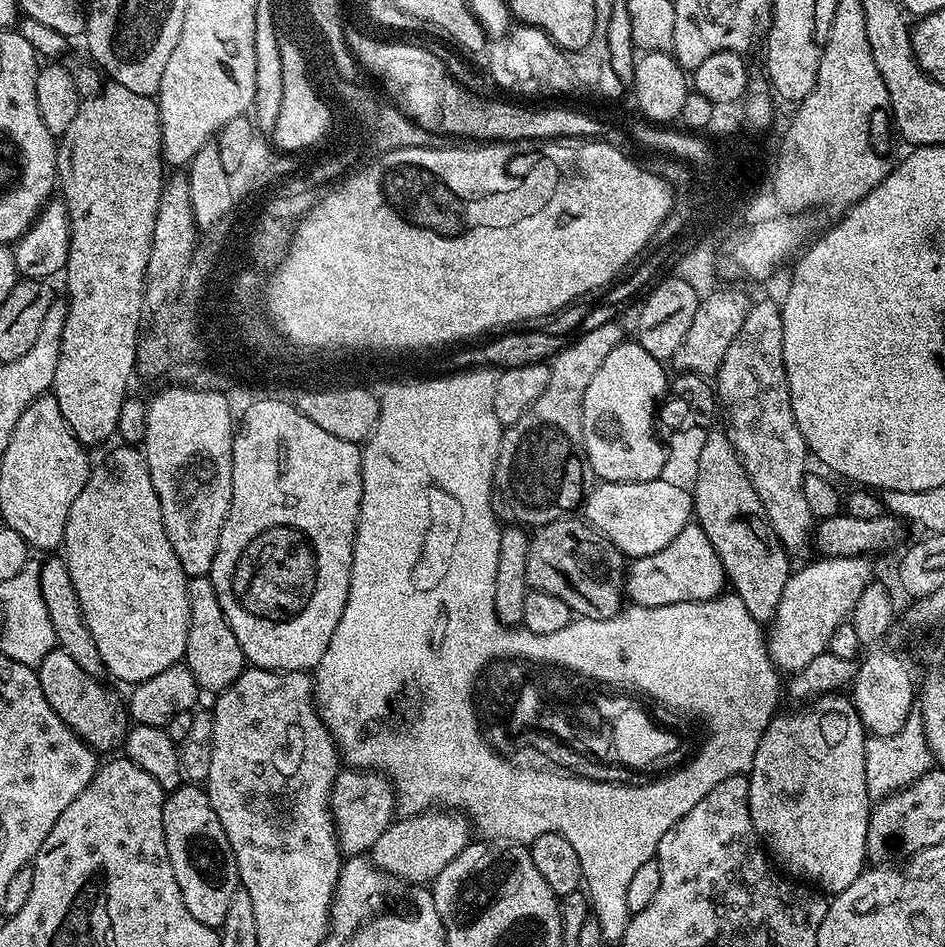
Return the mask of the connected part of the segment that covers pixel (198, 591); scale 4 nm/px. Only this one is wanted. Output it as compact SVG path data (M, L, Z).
M211 575L193 576L188 582L188 601L190 602L190 626L186 634L186 650L183 663L187 664L190 674L194 674L196 685L205 693L219 694L238 679L246 667L244 651L222 614L222 602L214 590Z

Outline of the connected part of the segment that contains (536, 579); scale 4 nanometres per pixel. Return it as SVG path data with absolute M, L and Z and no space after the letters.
M569 514L563 520L543 525L531 537L526 558L526 578L531 591L554 594L570 606L577 617L585 620L609 620L622 610L626 600L626 557L613 544L608 543L587 520Z

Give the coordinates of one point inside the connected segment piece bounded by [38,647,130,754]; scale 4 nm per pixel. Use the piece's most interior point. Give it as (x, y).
(97, 717)

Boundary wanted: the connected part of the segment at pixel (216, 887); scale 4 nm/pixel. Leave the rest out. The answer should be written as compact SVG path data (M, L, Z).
M184 782L179 788L167 793L162 810L162 826L166 834L166 854L170 854L170 866L174 866L174 878L178 878L178 890L182 890L182 902L186 902L186 910L190 910L190 914L194 914L194 918L198 918L202 926L219 930L226 922L230 901L241 888L240 875L236 865L236 855L234 850L230 850L226 830L222 830L222 822L218 822L214 806L210 806L207 791L195 783Z

